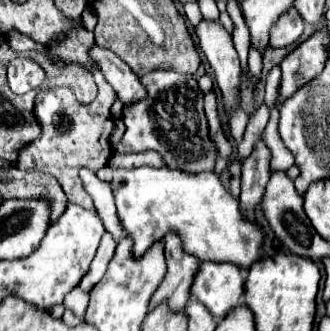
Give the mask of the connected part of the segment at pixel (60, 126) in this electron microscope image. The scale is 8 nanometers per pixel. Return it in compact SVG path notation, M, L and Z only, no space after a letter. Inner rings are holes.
M99 69L93 71L93 77L95 77L98 93L95 101L87 103L87 105L79 103L69 89L39 91L37 99L35 99L35 117L41 125L41 135L35 141L27 143L17 153L19 169L39 169L43 173L51 173L61 183L69 203L77 203L85 209L93 209L93 201L81 185L79 169L87 167L91 171L97 171L103 165L107 165L107 161L111 159L109 133L113 129L113 119L111 119L109 109L117 99L115 91L111 89L111 85L107 85L107 81L105 81L103 73L99 73Z

